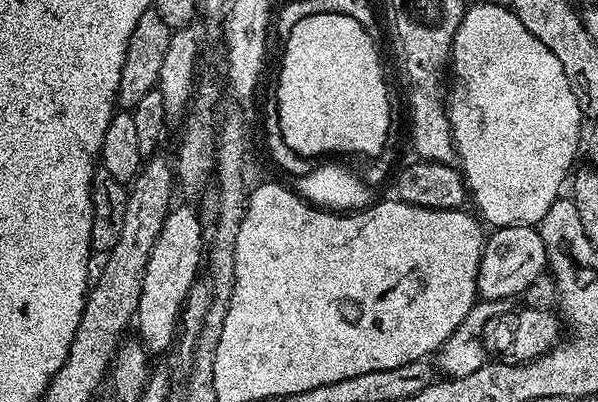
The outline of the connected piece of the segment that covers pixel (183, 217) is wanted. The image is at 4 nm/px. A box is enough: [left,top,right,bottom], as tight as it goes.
[133,205,205,356]

